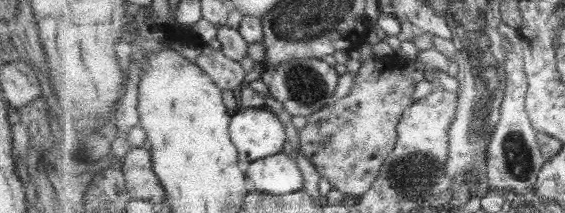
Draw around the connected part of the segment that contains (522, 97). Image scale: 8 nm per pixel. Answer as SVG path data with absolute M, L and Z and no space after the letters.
M503 21L499 24L499 34L513 47L506 54L506 95L502 104L502 117L497 123L487 152L487 179L489 179L491 191L507 192L511 189L517 196L520 196L537 183L546 160L538 144L538 130L535 130L532 125L526 109L526 96L530 84L526 73L526 60L521 54L522 32Z

